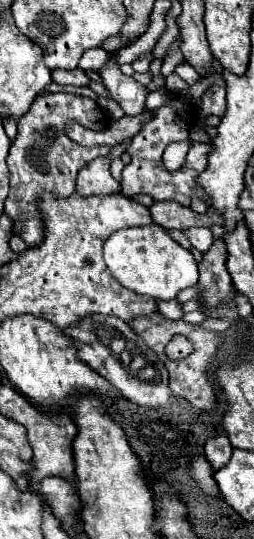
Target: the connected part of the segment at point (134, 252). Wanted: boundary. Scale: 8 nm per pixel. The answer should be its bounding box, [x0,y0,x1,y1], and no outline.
[104,222,198,300]

